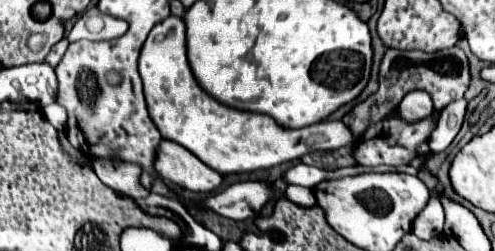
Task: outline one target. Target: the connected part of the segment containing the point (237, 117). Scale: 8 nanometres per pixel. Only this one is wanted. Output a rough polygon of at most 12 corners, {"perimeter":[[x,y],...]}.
{"perimeter":[[180,16],[140,54],[150,118],[220,174],[352,142],[340,120],[284,128],[196,82]]}

